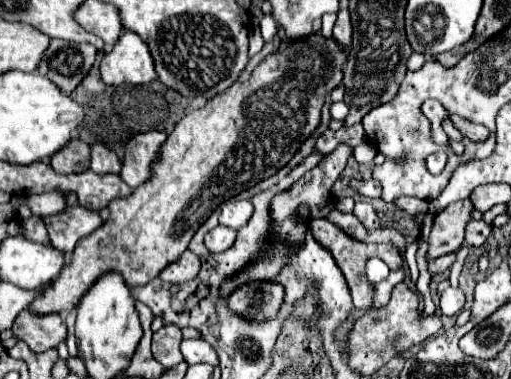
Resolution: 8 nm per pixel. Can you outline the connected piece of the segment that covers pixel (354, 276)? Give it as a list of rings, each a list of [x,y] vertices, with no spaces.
[[[319,217],[319,219],[311,219],[309,221],[309,231],[315,233],[315,241],[321,241],[321,245],[335,257],[335,263],[339,265],[347,285],[349,285],[349,291],[351,291],[351,297],[353,297],[353,305],[357,309],[367,309],[371,307],[371,295],[373,295],[373,285],[367,281],[365,277],[365,261],[369,257],[379,257],[381,261],[385,261],[389,265],[389,269],[399,269],[399,265],[403,265],[403,257],[401,253],[393,247],[393,245],[373,245],[373,243],[359,243],[351,237],[347,237],[339,227],[335,227],[331,221]]]

